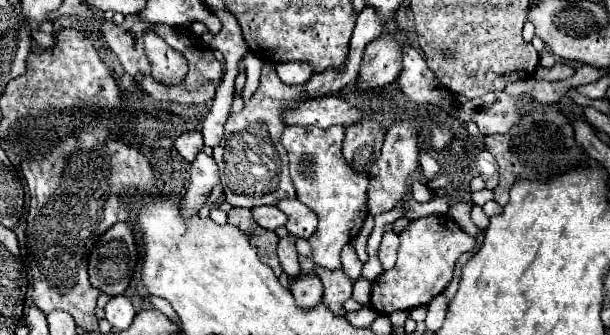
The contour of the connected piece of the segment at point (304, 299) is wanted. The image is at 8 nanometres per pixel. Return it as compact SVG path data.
M298 274L290 284L292 296L298 306L312 308L322 302L322 282L316 274Z

